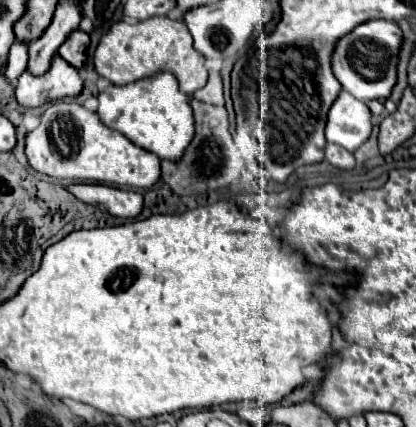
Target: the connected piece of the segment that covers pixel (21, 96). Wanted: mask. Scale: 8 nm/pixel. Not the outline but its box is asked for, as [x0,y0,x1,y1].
[16,56,82,108]

